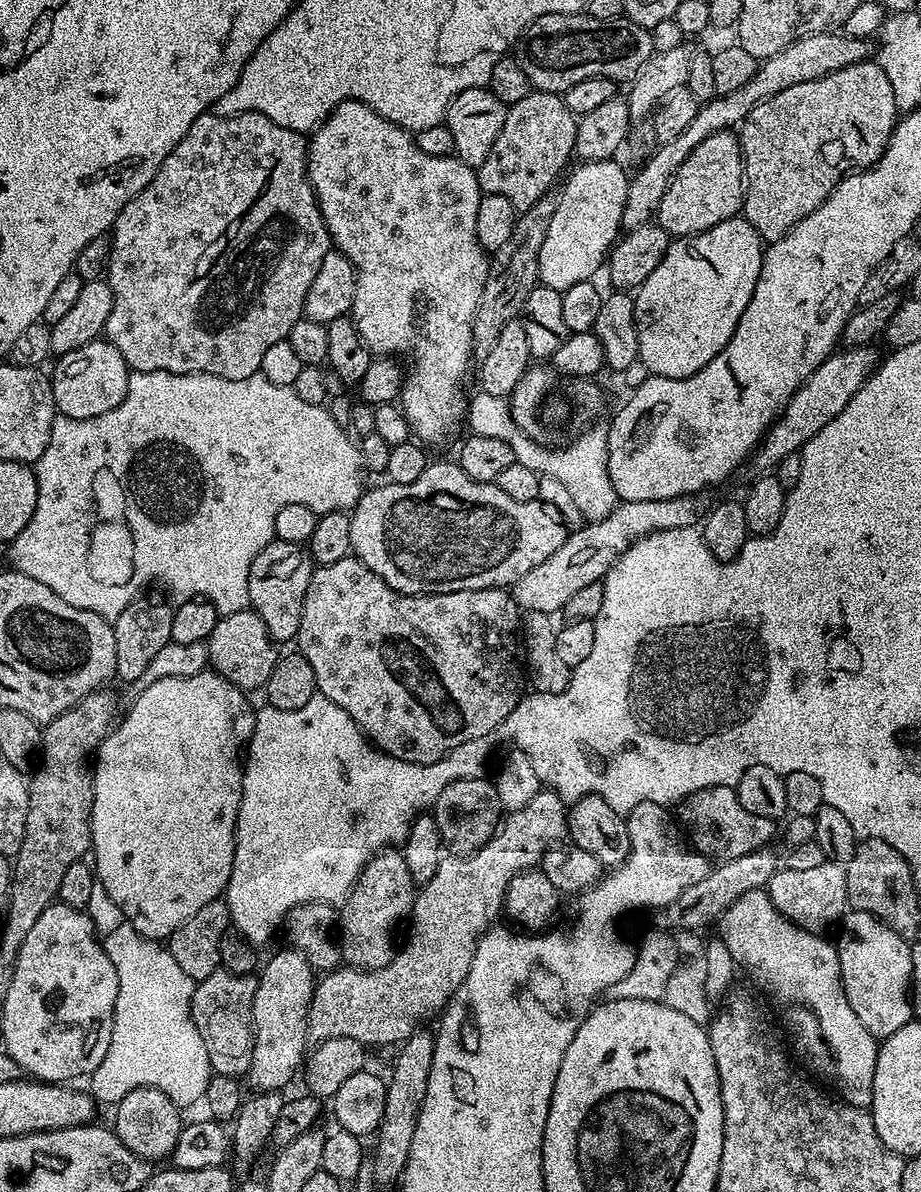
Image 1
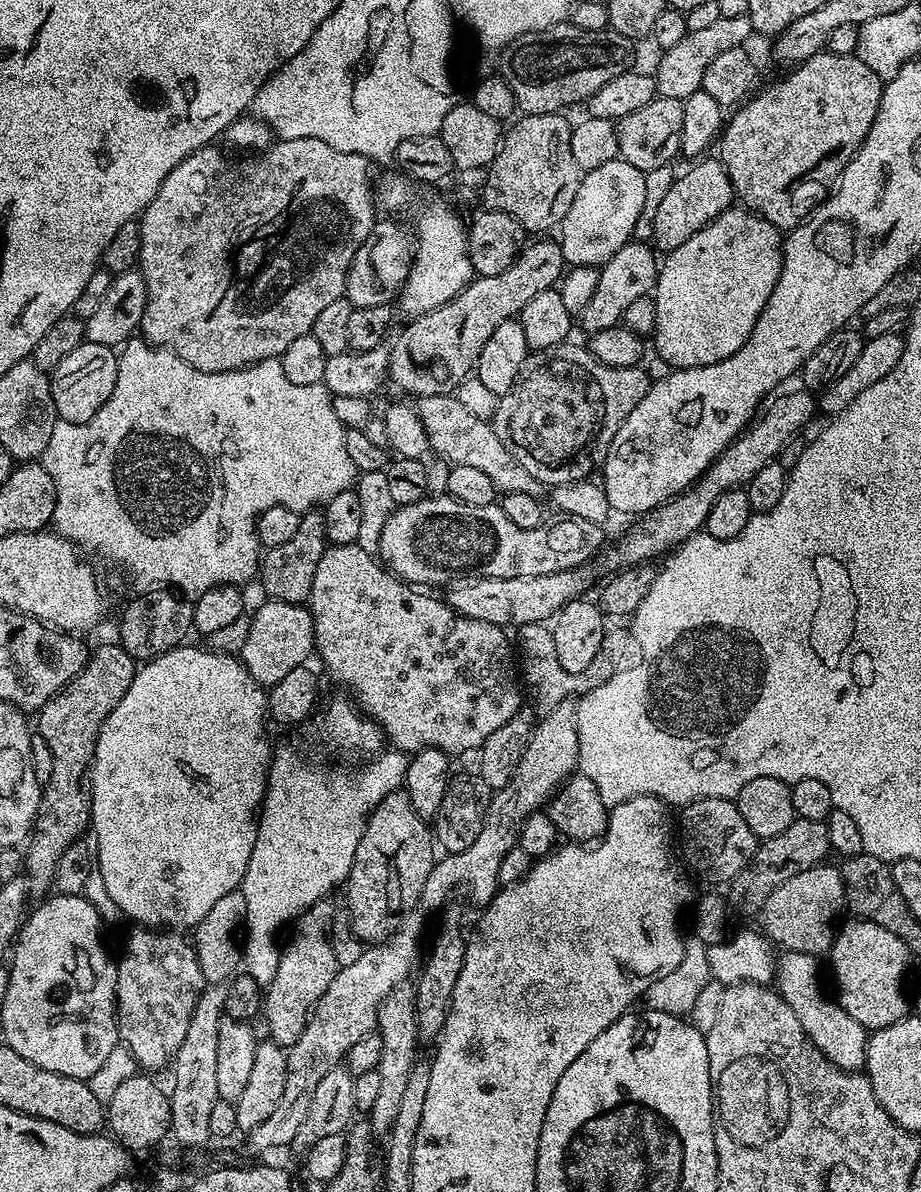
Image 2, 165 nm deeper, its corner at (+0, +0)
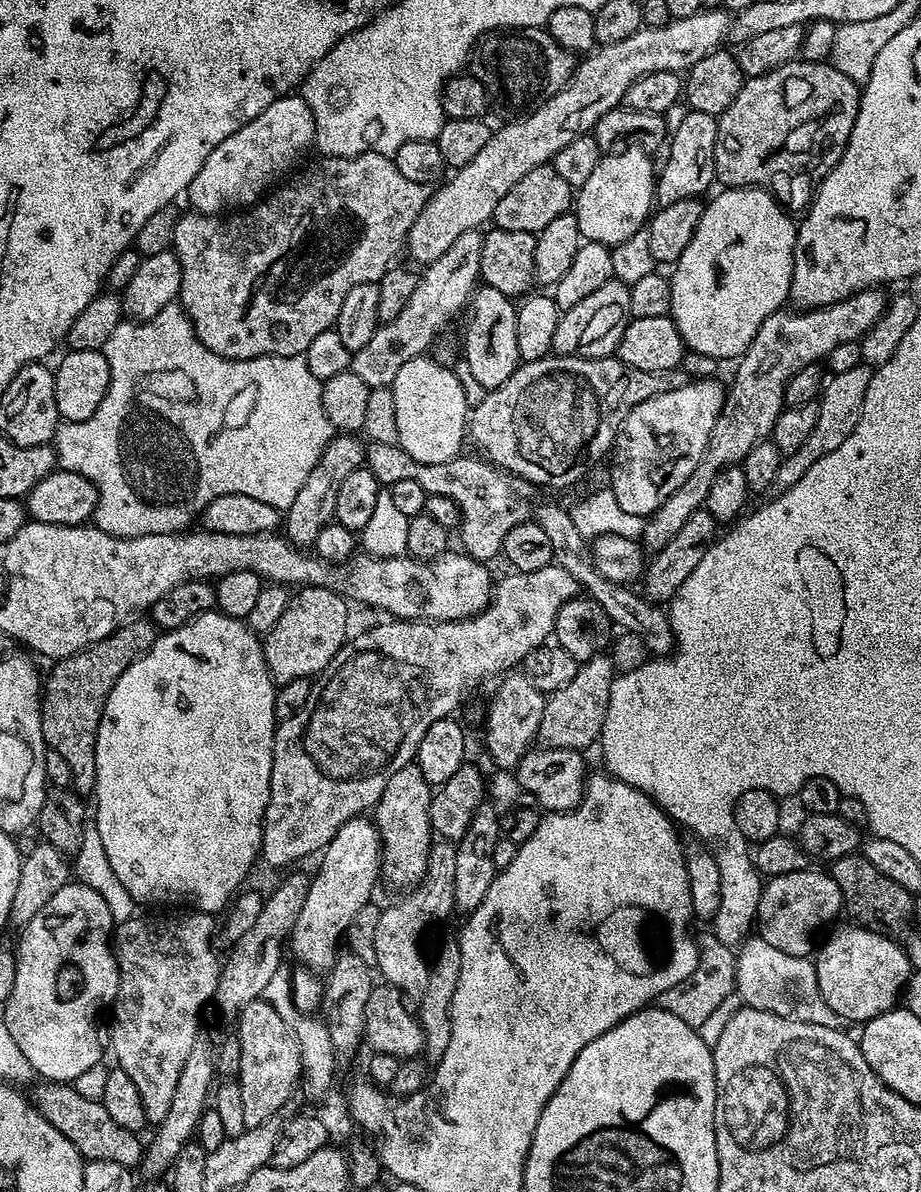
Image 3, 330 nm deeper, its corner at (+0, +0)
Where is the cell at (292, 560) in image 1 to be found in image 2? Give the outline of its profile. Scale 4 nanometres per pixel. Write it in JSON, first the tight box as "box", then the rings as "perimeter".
{"box":[258,511,327,604],"perimeter":[[[305,511],[298,522],[298,531],[290,537],[290,542],[282,542],[282,546],[274,546],[263,553],[258,564],[258,581],[264,587],[263,595],[291,604],[304,604],[312,592],[314,570],[318,570],[327,539],[323,511]]]}

